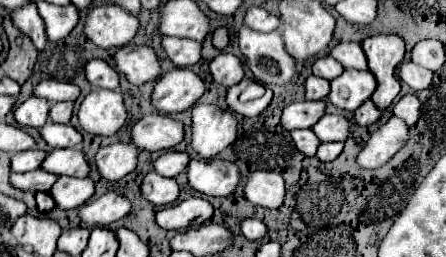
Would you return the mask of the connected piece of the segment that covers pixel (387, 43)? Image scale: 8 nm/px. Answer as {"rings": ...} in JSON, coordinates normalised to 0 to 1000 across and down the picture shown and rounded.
{"rings":[[[836,140],[809,163],[827,272],[845,304],[845,350],[836,358],[832,389],[845,405],[850,428],[877,412],[886,374],[899,350],[899,311],[890,304],[890,265],[908,218],[908,171],[895,140]]]}

